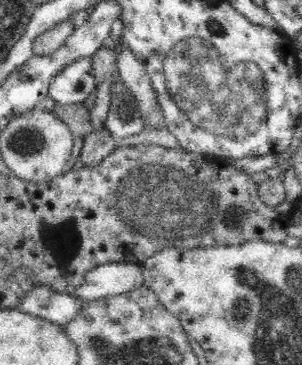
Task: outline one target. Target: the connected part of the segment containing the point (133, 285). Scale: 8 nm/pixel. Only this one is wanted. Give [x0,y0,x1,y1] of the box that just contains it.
[70,262,143,303]

